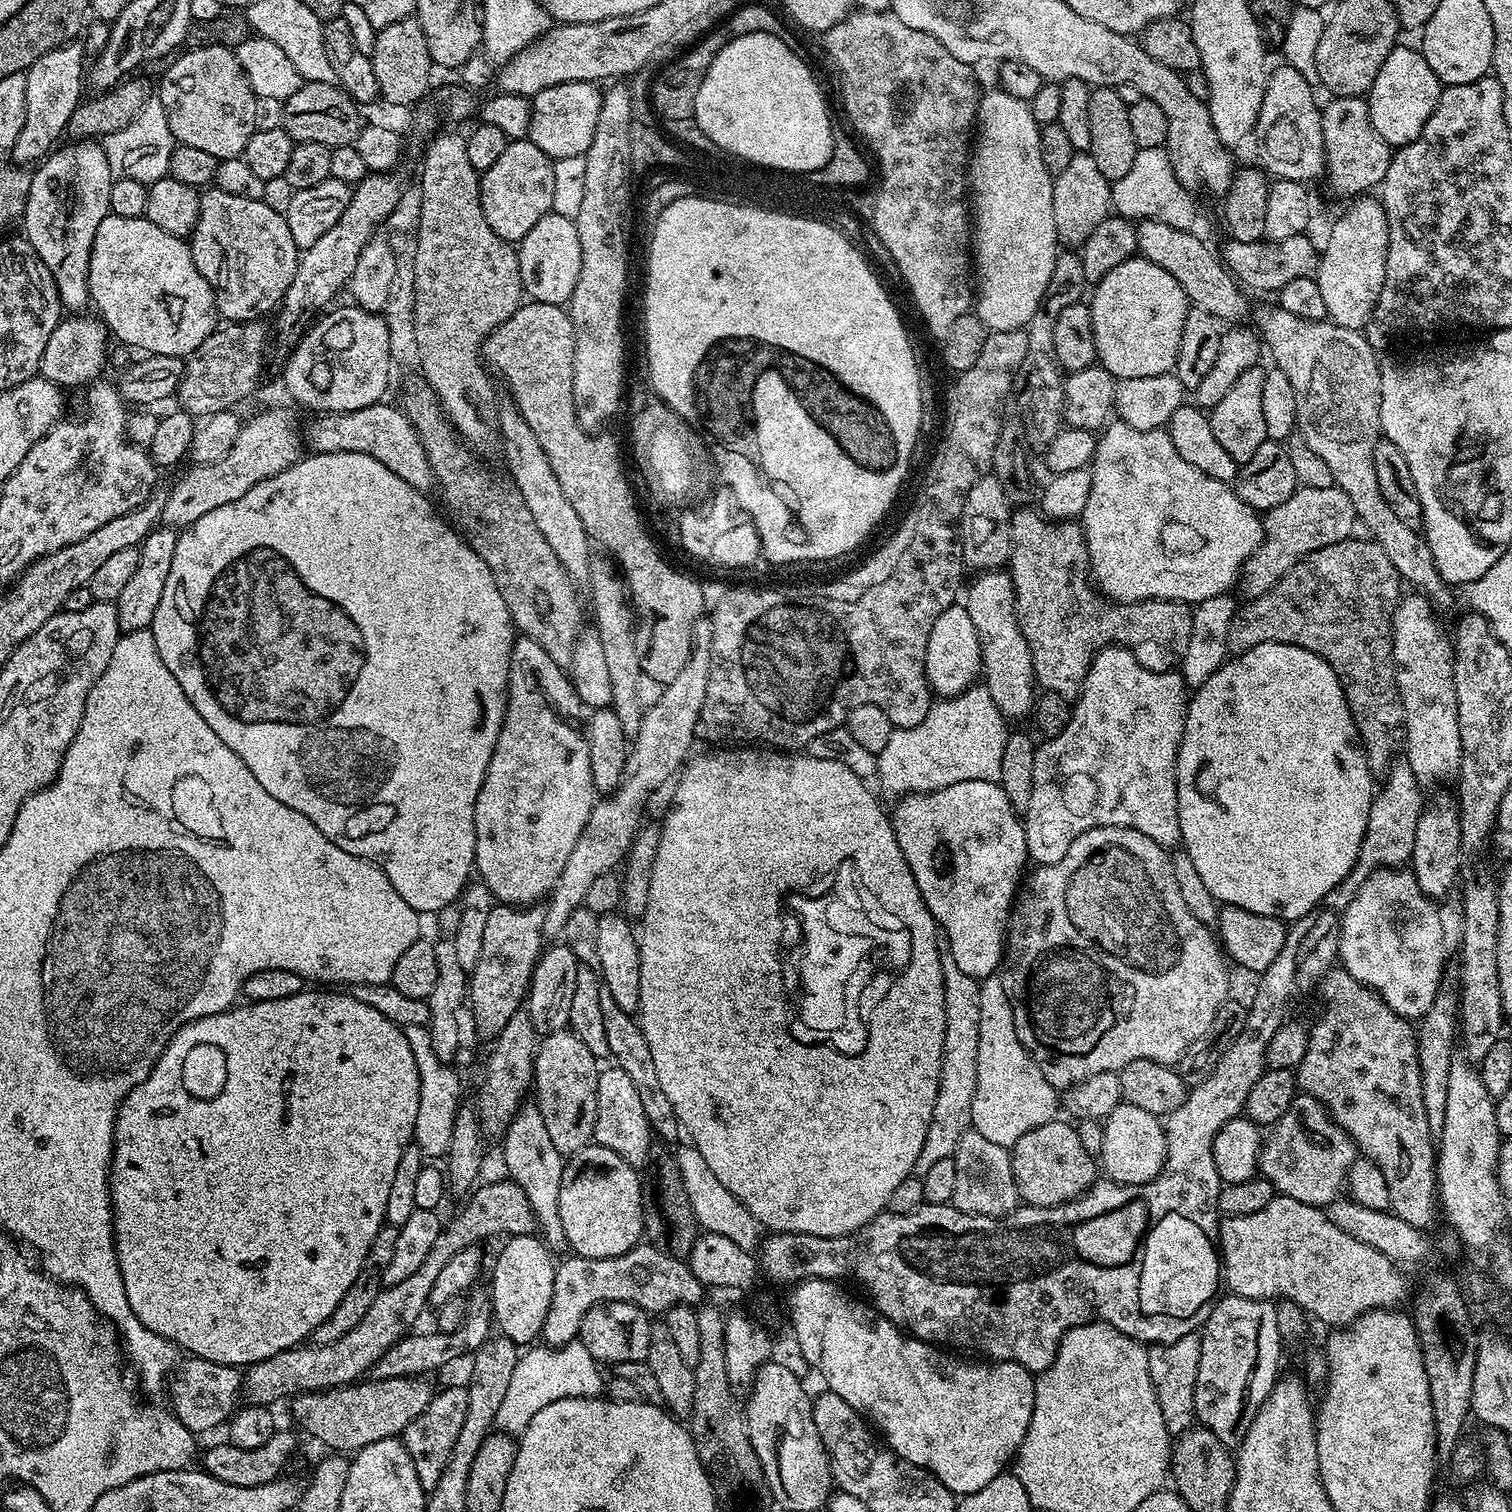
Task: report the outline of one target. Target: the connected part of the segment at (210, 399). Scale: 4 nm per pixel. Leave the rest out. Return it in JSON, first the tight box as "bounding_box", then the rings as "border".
{"bounding_box":[178,320,270,418],"border":[[[260,320],[228,322],[210,333],[206,342],[187,357],[178,389],[179,407],[193,418],[235,409],[256,388],[264,372],[270,328]]]}

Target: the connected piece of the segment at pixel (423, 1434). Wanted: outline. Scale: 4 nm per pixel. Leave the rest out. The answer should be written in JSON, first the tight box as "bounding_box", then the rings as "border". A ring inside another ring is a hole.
{"bounding_box":[402,1387,467,1493],"border":[[[467,1387],[444,1388],[433,1395],[430,1406],[406,1426],[402,1434],[405,1450],[413,1459],[414,1469],[417,1470],[418,1482],[421,1483],[423,1491],[430,1493],[442,1478],[442,1472],[446,1470],[446,1464],[450,1461],[450,1454],[462,1431],[462,1422],[466,1419],[467,1412]]]}

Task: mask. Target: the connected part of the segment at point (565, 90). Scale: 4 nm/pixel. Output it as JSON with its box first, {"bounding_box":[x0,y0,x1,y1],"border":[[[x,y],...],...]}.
{"bounding_box":[527,80,602,162],"border":[[[571,80],[544,88],[538,95],[531,97],[532,113],[527,139],[553,162],[584,156],[594,139],[602,102],[601,89],[591,80]]]}

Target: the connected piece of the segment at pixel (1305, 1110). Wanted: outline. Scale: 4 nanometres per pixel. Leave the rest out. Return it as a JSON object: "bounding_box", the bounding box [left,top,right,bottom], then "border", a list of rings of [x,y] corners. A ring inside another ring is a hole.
{"bounding_box":[1258,1094,1358,1206],"border":[[[1307,1094],[1297,1095],[1280,1120],[1271,1125],[1269,1132],[1272,1133],[1269,1136],[1267,1133],[1260,1146],[1258,1172],[1263,1179],[1269,1180],[1276,1187],[1279,1195],[1317,1206],[1327,1206],[1341,1195],[1350,1166],[1358,1155],[1356,1143],[1333,1122],[1328,1111],[1314,1097]]]}

